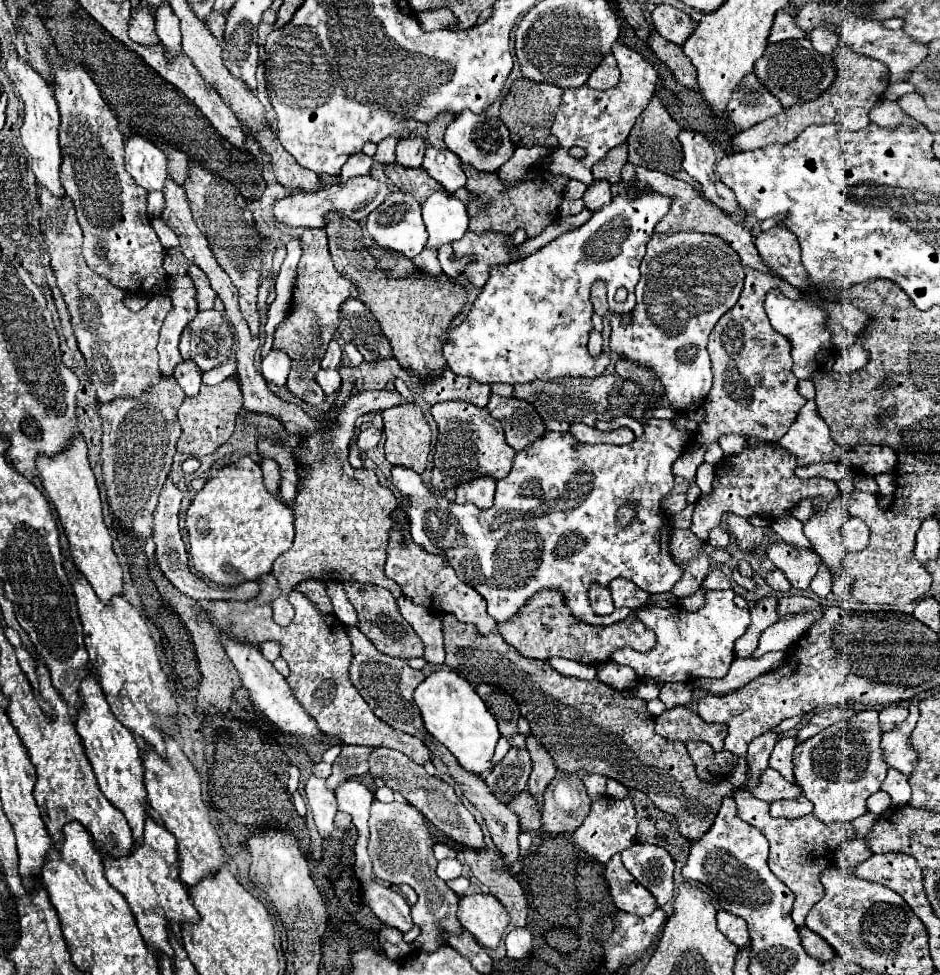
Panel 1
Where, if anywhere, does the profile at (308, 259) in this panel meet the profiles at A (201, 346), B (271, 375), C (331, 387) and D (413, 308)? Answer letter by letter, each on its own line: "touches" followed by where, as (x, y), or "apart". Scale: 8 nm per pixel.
A: apart
B: touches (290, 360)
C: touches (318, 383)
D: touches (332, 259)

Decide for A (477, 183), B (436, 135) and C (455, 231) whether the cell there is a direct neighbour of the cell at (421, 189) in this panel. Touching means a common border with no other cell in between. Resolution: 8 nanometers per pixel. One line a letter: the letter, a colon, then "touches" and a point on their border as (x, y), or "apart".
A: apart
B: apart
C: touches (432, 194)

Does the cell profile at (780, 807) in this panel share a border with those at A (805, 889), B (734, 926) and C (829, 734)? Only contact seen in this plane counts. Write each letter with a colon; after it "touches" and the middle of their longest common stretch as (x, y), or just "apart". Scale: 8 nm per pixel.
A: touches (798, 817)
B: apart
C: touches (810, 802)

